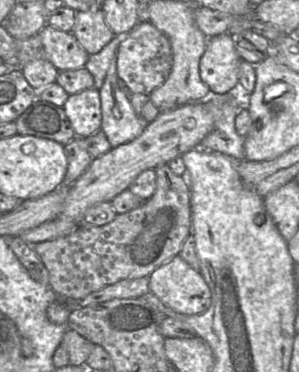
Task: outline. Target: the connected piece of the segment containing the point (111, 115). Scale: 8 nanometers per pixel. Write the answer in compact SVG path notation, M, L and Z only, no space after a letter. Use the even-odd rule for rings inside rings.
M116 54L99 89L99 96L102 115L100 129L112 148L137 138L149 124L135 113L128 97L119 87Z

